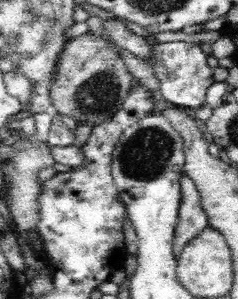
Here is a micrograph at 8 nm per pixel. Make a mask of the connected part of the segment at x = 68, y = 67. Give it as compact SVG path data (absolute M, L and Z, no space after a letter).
M85 33L69 40L57 63L50 97L53 101L53 112L71 116L79 122L87 122L93 127L104 119L113 117L123 107L123 101L129 95L133 75L127 70L125 62L117 51L115 42L104 33L94 35Z

